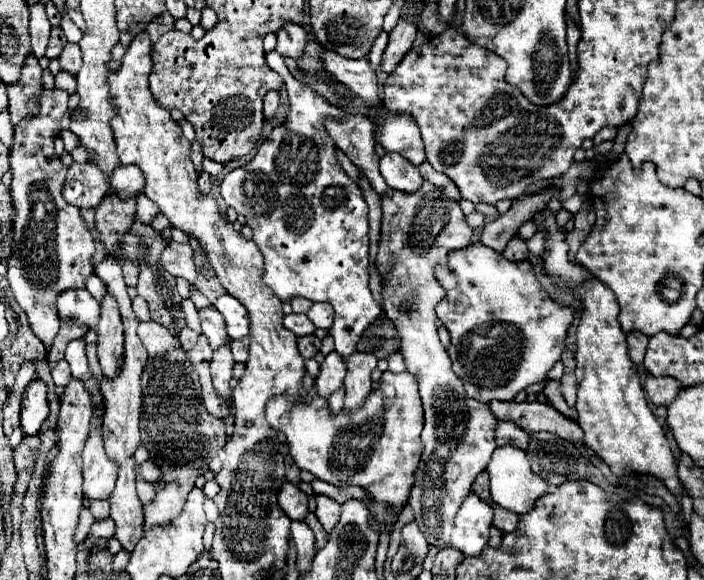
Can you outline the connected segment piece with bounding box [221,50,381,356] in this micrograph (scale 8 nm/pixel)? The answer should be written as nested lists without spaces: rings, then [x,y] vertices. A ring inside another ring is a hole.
[[[279,52],[267,54],[267,64],[277,70],[289,94],[289,112],[281,126],[277,126],[265,144],[261,144],[257,156],[241,166],[231,170],[221,180],[221,196],[227,206],[235,208],[247,218],[247,226],[253,230],[253,242],[259,246],[265,258],[263,282],[273,290],[283,302],[291,302],[295,296],[303,296],[311,302],[329,302],[335,308],[335,322],[331,326],[331,336],[335,340],[335,350],[341,356],[349,356],[357,350],[357,342],[365,328],[381,314],[381,306],[373,300],[369,290],[369,218],[367,202],[361,194],[361,188],[345,174],[341,164],[335,158],[335,142],[323,126],[323,118],[341,116],[335,106],[331,106],[323,96],[303,86],[293,78],[285,60]]]

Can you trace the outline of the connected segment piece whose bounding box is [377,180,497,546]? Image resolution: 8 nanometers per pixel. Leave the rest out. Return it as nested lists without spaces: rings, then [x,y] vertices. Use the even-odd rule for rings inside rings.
[[[425,180],[417,192],[409,194],[409,192],[393,190],[391,196],[383,196],[381,234],[383,236],[377,254],[377,270],[383,276],[383,310],[401,336],[401,352],[407,370],[417,378],[423,408],[425,408],[425,428],[421,432],[421,440],[425,448],[419,460],[419,468],[415,472],[415,484],[411,488],[411,496],[407,504],[413,508],[415,522],[419,530],[425,534],[427,542],[433,546],[447,546],[453,532],[453,518],[461,506],[463,496],[471,490],[471,484],[477,478],[477,474],[487,468],[491,454],[497,448],[493,440],[493,424],[497,422],[497,418],[489,412],[487,404],[481,404],[465,396],[463,382],[453,372],[451,358],[447,356],[447,350],[441,346],[437,336],[435,306],[439,300],[443,300],[445,290],[435,276],[435,266],[445,262],[449,250],[459,250],[469,246],[473,230],[467,224],[459,204]]]

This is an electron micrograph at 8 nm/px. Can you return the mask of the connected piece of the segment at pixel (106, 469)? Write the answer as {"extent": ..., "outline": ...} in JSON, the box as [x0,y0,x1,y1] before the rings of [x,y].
{"extent":[83,414,117,498],"outline":[[[97,414],[91,420],[89,440],[83,448],[83,492],[85,498],[109,498],[115,488],[117,468],[105,456],[103,438],[101,438],[101,422]]]}

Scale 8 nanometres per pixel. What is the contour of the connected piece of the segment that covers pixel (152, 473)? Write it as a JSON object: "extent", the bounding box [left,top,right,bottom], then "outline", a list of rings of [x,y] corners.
{"extent":[139,460,159,482],"outline":[[[151,460],[143,462],[143,464],[139,466],[139,476],[141,476],[145,482],[157,482],[157,480],[159,480],[157,466],[155,466]]]}

